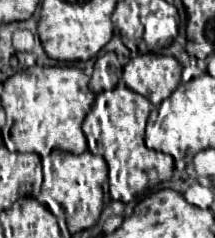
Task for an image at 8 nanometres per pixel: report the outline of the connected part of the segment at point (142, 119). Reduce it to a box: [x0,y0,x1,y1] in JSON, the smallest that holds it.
[83,84,174,202]

